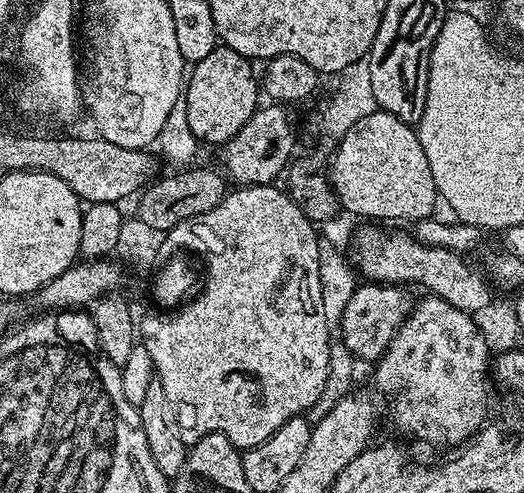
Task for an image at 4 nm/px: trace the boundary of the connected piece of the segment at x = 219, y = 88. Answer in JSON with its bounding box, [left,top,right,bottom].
[184,44,260,144]

